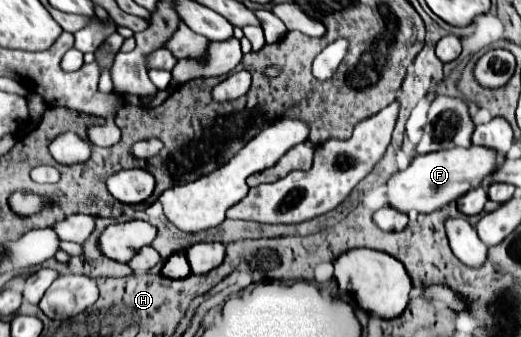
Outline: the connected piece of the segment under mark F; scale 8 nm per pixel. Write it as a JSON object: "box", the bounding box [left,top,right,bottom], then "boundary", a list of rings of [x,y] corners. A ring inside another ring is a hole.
{"box":[387,146,503,212],"boundary":[[[469,146],[469,148],[451,148],[441,152],[431,152],[425,156],[417,156],[411,166],[403,172],[397,172],[387,184],[389,204],[397,210],[411,212],[435,212],[449,202],[455,202],[465,192],[479,188],[483,178],[491,178],[491,170],[503,162],[503,156],[497,150],[485,146]]]}

